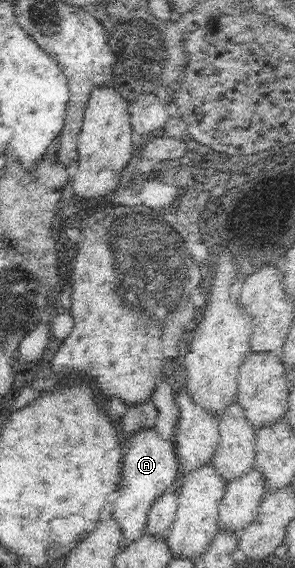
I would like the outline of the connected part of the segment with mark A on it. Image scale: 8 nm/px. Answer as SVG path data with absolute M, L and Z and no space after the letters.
M143 426L129 438L123 454L120 485L117 499L112 503L112 518L121 528L121 545L125 547L137 542L146 534L148 513L152 505L165 493L169 486L178 485L180 464L176 458L174 442L165 441L155 427Z

